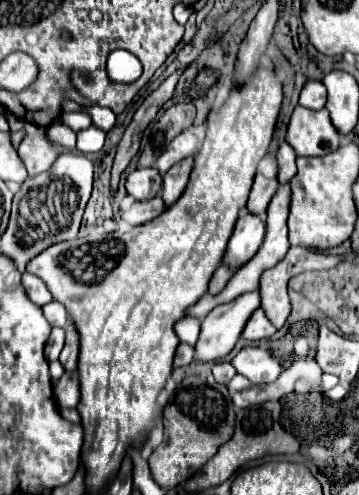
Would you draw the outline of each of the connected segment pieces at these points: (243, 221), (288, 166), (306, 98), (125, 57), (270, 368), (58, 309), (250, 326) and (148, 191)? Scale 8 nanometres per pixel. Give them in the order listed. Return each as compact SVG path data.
M241 212L235 232L227 244L223 262L227 262L233 268L247 264L255 256L263 238L265 238L265 222L257 214Z
M283 142L281 146L279 146L279 152L277 152L277 162L279 162L279 184L285 184L285 182L289 182L293 176L295 176L295 158L297 158L297 154L293 152L293 148L287 144L287 142Z
M311 80L303 86L301 96L299 96L299 104L311 110L321 110L327 102L327 90L323 86L323 82L319 80Z
M115 50L109 54L107 72L109 72L111 80L129 84L129 82L137 80L137 76L141 76L141 64L133 54L129 54L125 50Z
M261 346L243 348L231 360L231 364L239 374L249 378L253 384L273 382L283 372L283 366L279 364L279 360L267 348L261 348Z
M49 302L41 310L43 310L43 314L45 314L45 318L47 318L47 322L51 326L57 326L57 328L65 326L65 322L67 322L67 310L65 310L65 306L61 306L59 302Z
M257 308L257 310L251 314L251 318L247 320L241 336L243 336L245 340L267 340L267 338L271 338L275 332L277 332L277 328L275 328L269 320L265 320L265 312L263 312L261 308Z
M137 168L127 176L125 188L135 200L149 200L161 190L163 178L157 168Z

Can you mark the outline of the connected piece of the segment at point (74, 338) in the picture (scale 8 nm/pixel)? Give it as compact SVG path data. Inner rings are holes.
M69 320L67 324L67 338L65 338L65 346L63 346L63 352L59 356L59 362L61 366L65 368L65 372L69 370L75 370L77 368L77 358L79 358L79 334L73 326L73 322Z

